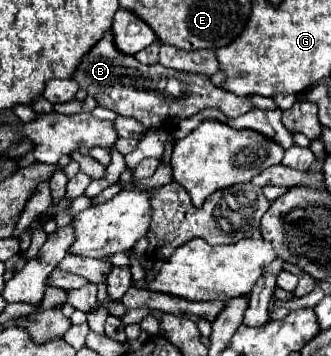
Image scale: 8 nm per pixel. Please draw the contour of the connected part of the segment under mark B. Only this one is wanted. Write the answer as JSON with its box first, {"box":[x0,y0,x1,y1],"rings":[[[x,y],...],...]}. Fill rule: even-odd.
{"box":[72,31,252,129],"rings":[[[110,31],[80,59],[80,65],[76,67],[72,79],[80,89],[94,97],[100,107],[106,107],[122,117],[138,119],[146,129],[176,127],[178,121],[184,121],[206,107],[216,107],[228,117],[240,117],[252,109],[250,101],[238,95],[230,95],[230,91],[222,91],[222,87],[214,85],[208,75],[194,75],[186,71],[182,73],[166,69],[160,63],[144,65],[138,63],[138,59],[132,55],[122,55],[122,51],[114,47],[114,37],[110,35]],[[170,81],[178,83],[180,89],[176,93],[168,91]]]}

